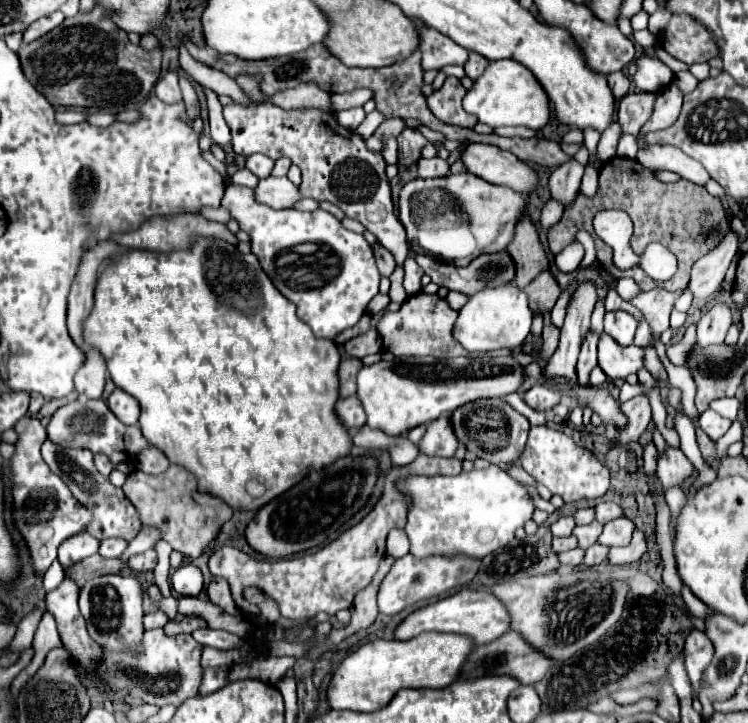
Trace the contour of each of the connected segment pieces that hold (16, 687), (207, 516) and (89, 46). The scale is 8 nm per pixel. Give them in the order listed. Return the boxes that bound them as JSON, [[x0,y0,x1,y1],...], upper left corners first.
[[10,612,62,702],[122,466,232,558],[18,6,160,110]]

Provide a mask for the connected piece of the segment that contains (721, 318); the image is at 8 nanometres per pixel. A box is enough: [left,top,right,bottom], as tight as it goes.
[698,302,732,346]

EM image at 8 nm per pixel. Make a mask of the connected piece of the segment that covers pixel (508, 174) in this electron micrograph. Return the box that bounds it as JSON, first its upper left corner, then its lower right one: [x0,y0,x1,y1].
[460,144,536,194]

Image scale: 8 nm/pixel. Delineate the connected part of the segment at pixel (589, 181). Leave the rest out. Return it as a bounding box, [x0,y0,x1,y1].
[580,160,598,198]

